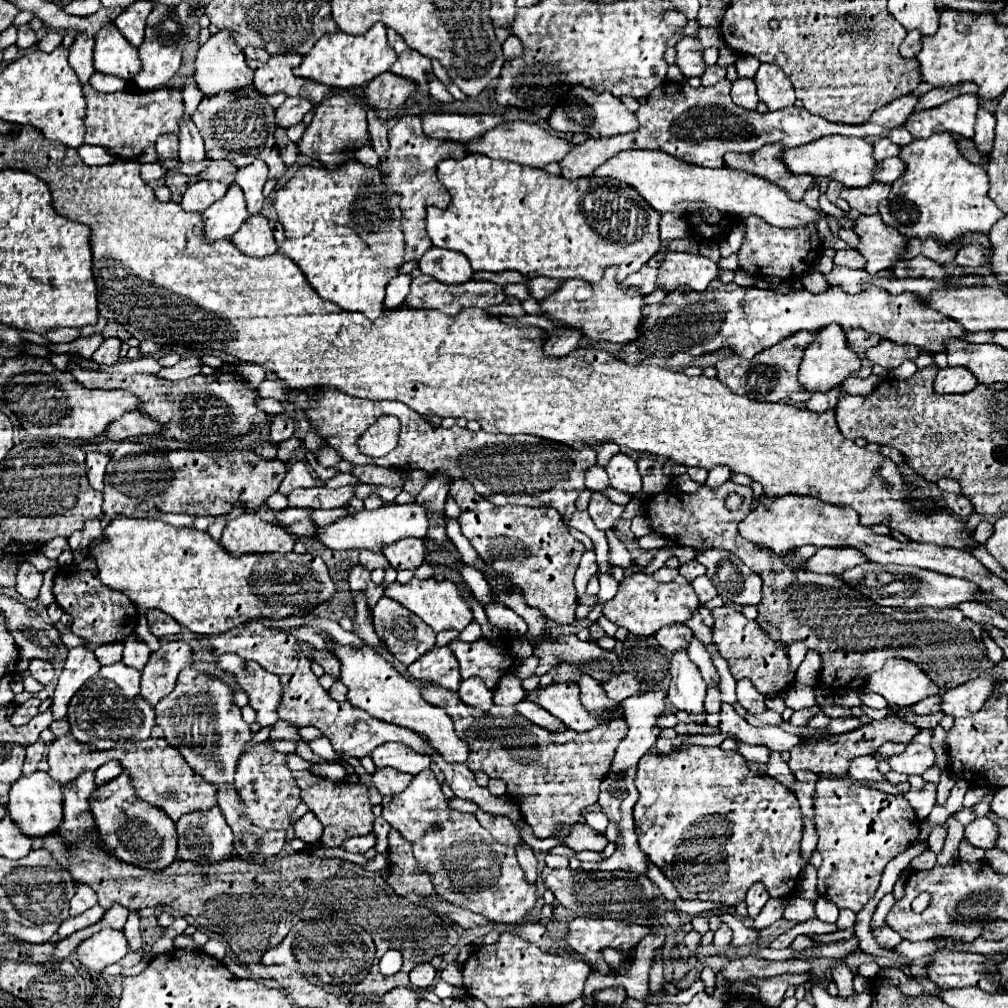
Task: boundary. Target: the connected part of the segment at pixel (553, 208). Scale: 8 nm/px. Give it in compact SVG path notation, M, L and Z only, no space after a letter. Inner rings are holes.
M465 156L463 160L443 160L437 164L437 178L451 194L447 210L427 208L427 232L437 248L455 250L467 256L473 270L503 272L517 270L527 278L547 276L555 280L583 278L591 284L601 280L605 268L617 266L617 282L623 282L631 272L641 270L649 258L659 252L659 212L653 212L621 182L609 184L607 178L587 176L581 180L565 180L563 176L547 174L545 170L523 166L487 156Z

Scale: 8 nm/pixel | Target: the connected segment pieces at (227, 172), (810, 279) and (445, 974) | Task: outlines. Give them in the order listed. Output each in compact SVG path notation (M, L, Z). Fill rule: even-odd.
M215 160L197 178L191 178L187 184L195 184L199 180L219 180L219 182L231 184L235 174L237 174L237 168L233 168L233 164L229 160Z
M815 270L807 272L803 276L803 284L811 294L821 294L821 292L825 292L829 288L829 284L825 284L825 280L821 280L821 274L815 272Z
M451 962L447 964L447 968L441 972L441 978L449 984L453 984L455 988L461 988L463 986L463 978L461 978L461 968L457 966L457 962Z

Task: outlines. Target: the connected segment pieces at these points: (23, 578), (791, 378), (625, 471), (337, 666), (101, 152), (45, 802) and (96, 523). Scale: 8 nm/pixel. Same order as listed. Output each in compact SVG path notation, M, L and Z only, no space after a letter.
M23 562L21 572L17 574L17 592L25 600L35 600L43 584L43 574L37 572L29 562Z
M797 332L797 336L791 336L789 340L781 340L769 350L759 352L753 360L741 360L735 354L729 354L717 364L719 370L719 382L725 382L725 386L739 396L747 396L751 400L759 402L779 402L787 398L789 394L801 390L799 384L795 384L797 368L803 360L803 350L811 344L813 336L809 332Z
M615 454L607 466L607 474L611 488L625 492L629 496L641 492L641 474L637 470L637 464L629 456Z
M315 650L315 662L319 662L325 670L325 674L333 676L335 680L339 680L339 670L341 670L341 662L331 654L331 652L319 652Z
M81 144L77 148L81 160L87 164L87 166L101 166L101 164L109 164L115 160L115 156L111 156L105 148L101 146L89 146L89 144Z
M35 772L33 776L21 776L21 780L13 782L9 792L9 818L19 826L19 830L29 838L43 838L51 832L57 832L57 828L63 822L63 792L53 784L51 776L47 772Z
M87 520L85 524L83 524L83 538L85 540L89 540L89 544L93 542L93 540L97 540L97 538L101 538L101 520Z

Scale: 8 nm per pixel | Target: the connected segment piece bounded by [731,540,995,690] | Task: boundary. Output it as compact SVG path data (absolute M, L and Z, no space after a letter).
M741 540L735 552L749 568L763 578L763 602L757 606L773 626L781 630L785 644L803 642L809 650L821 656L819 684L831 688L837 680L837 690L859 690L865 678L881 670L885 660L903 658L917 664L937 686L951 688L985 674L995 674L995 664L987 658L987 648L981 640L983 628L965 618L957 608L925 608L901 610L881 608L865 596L857 596L853 588L841 584L831 574L811 574L803 566L799 572L791 568L791 552L777 556L773 552L755 550L755 544Z

